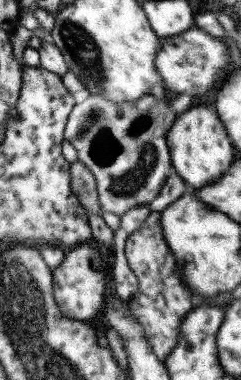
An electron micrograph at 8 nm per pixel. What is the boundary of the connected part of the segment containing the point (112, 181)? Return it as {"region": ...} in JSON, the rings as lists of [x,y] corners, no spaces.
{"region":[[[90,93],[86,100],[74,106],[66,126],[65,137],[77,148],[79,161],[86,164],[94,173],[98,181],[101,207],[104,210],[121,217],[128,210],[138,208],[140,204],[149,205],[150,200],[154,200],[156,194],[160,192],[170,170],[168,148],[166,148],[164,136],[174,122],[174,112],[168,110],[168,103],[170,103],[168,100],[156,102],[156,98],[148,94],[138,100],[138,104],[132,104],[132,102],[116,104],[108,100],[106,96]]]}

